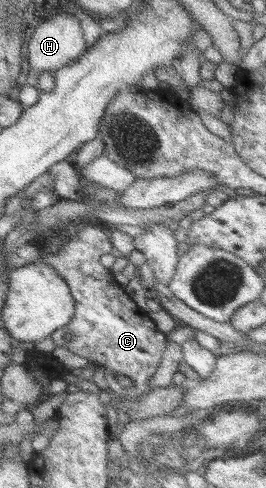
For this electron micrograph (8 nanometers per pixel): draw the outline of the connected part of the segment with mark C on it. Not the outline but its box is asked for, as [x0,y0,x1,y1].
[39,224,165,400]

